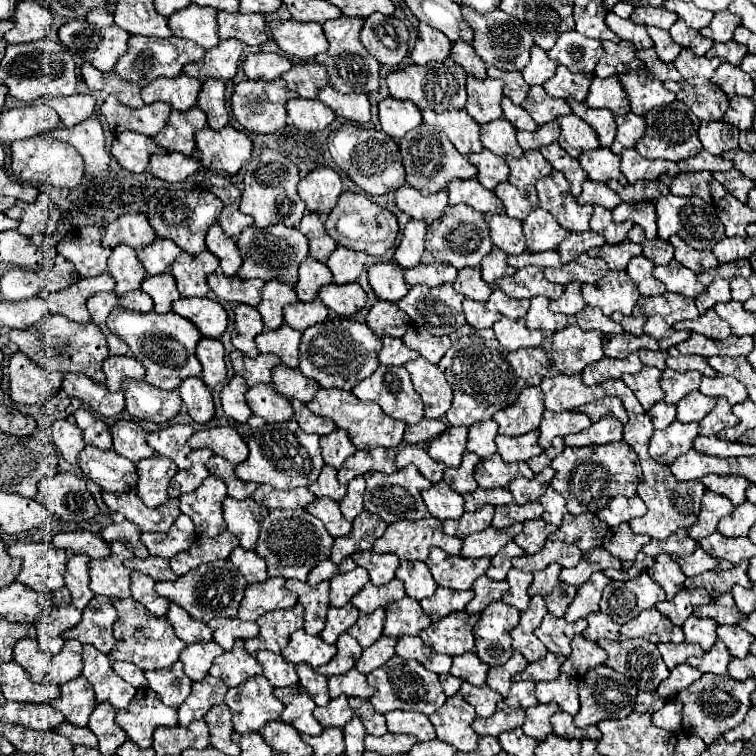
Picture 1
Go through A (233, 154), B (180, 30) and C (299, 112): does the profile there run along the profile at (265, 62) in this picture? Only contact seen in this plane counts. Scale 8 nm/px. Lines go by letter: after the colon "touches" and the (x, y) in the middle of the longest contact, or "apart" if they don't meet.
A: apart
B: apart
C: apart

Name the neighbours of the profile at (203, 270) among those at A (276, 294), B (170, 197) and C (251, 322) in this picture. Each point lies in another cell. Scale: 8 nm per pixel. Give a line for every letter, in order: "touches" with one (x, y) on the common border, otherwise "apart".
A: apart
B: touches (194, 254)
C: apart

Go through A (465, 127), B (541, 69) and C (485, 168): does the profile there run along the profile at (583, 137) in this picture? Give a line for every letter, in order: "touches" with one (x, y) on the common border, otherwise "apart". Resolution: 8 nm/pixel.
A: apart
B: apart
C: apart

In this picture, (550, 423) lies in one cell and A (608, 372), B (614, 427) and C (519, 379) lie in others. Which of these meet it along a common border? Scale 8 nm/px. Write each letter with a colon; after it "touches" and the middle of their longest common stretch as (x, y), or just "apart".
A: apart
B: touches (579, 431)
C: apart

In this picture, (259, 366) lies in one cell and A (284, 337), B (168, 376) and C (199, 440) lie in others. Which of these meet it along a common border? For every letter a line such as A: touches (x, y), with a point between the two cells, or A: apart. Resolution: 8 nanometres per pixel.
A: touches (274, 355)
B: apart
C: apart

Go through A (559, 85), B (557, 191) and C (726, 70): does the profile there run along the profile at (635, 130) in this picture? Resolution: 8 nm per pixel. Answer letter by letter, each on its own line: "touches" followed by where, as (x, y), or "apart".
A: apart
B: apart
C: apart

